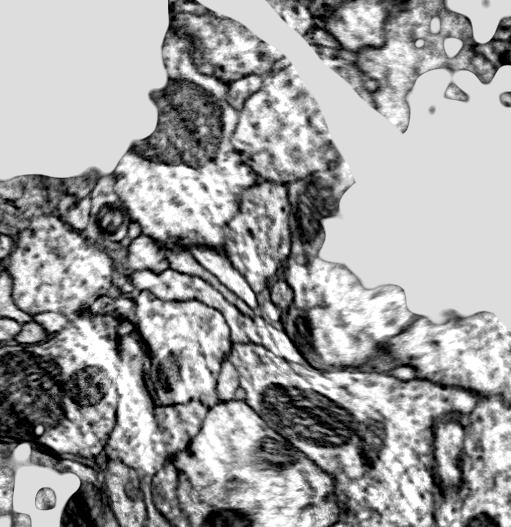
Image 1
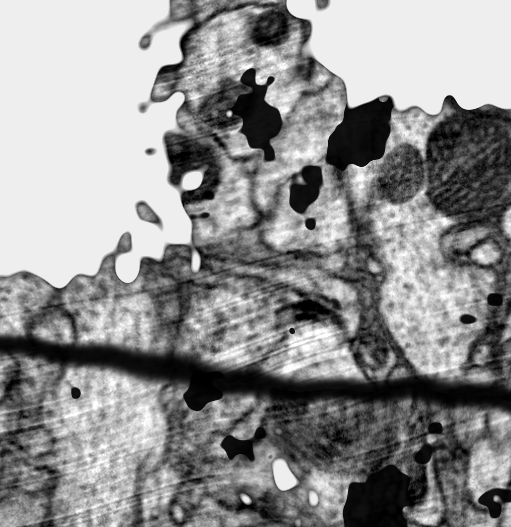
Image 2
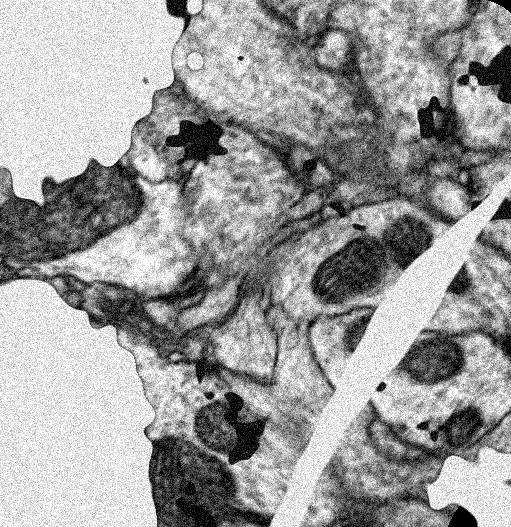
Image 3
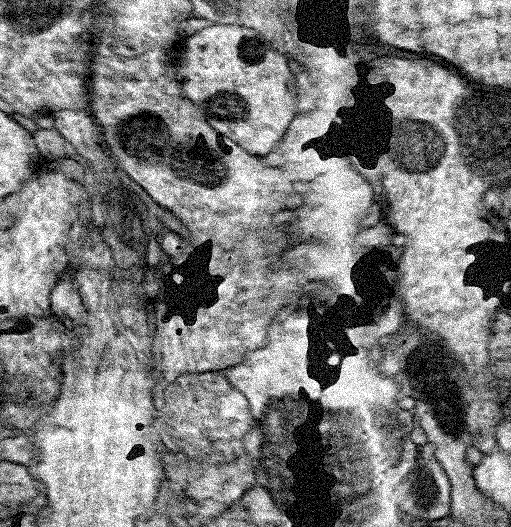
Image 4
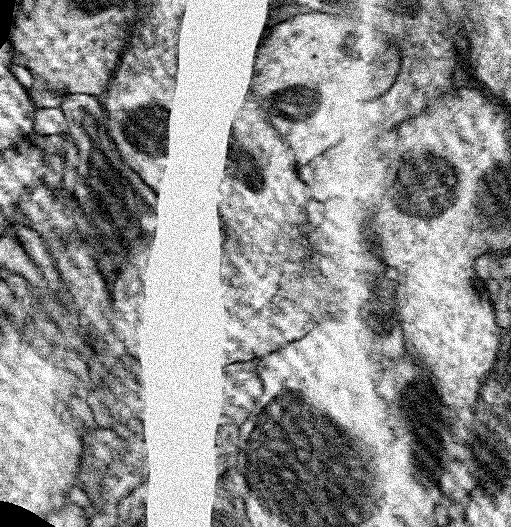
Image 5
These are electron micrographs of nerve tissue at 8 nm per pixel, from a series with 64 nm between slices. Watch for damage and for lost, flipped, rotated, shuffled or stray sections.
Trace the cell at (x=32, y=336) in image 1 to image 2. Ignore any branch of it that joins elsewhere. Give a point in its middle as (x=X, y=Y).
(x=466, y=239)

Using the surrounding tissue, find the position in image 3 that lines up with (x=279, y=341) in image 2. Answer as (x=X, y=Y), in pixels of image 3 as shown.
(x=191, y=237)

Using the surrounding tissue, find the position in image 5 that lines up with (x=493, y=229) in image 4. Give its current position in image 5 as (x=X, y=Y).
(x=479, y=298)

